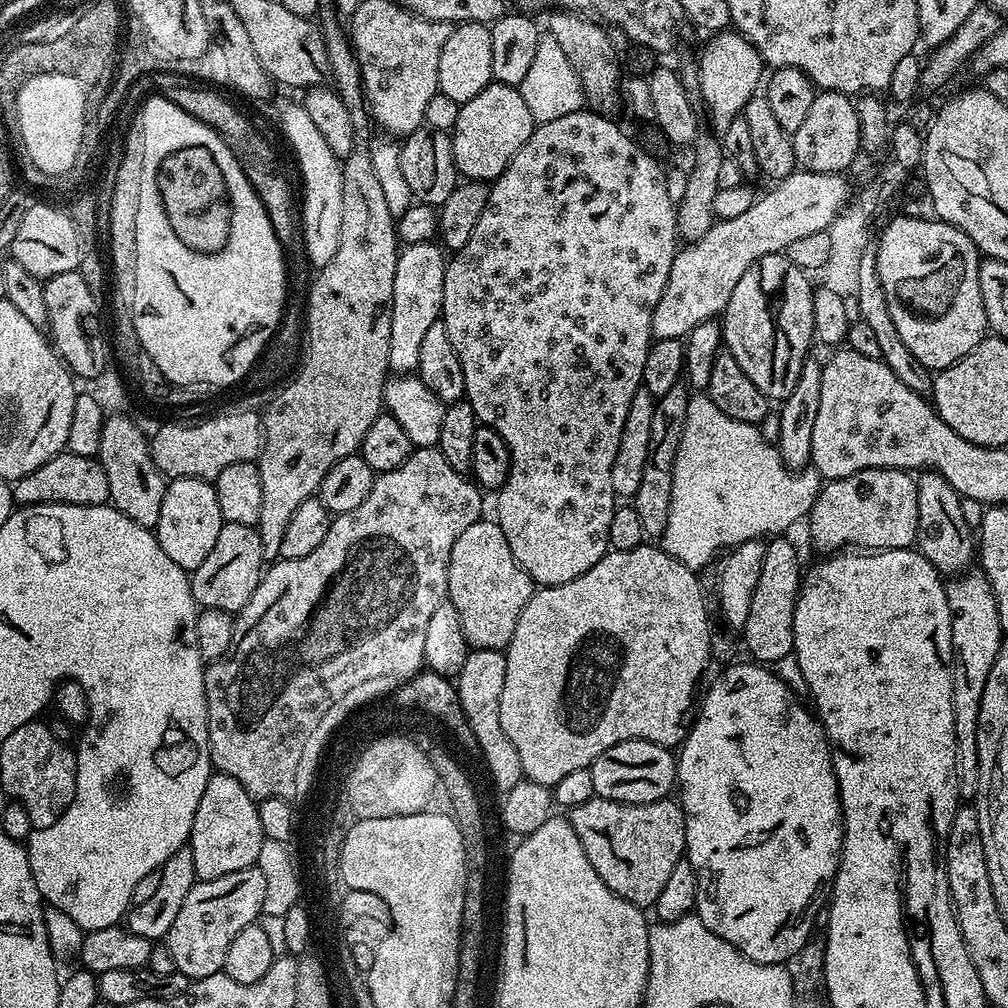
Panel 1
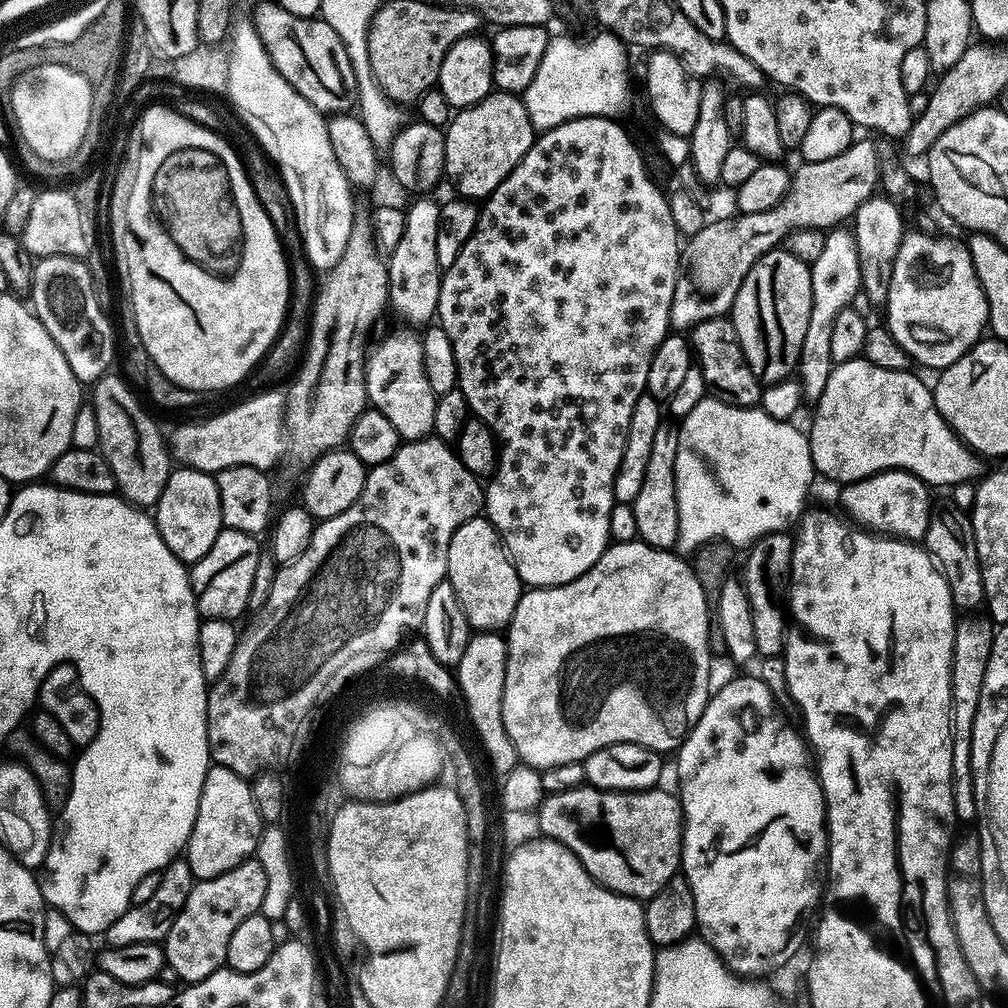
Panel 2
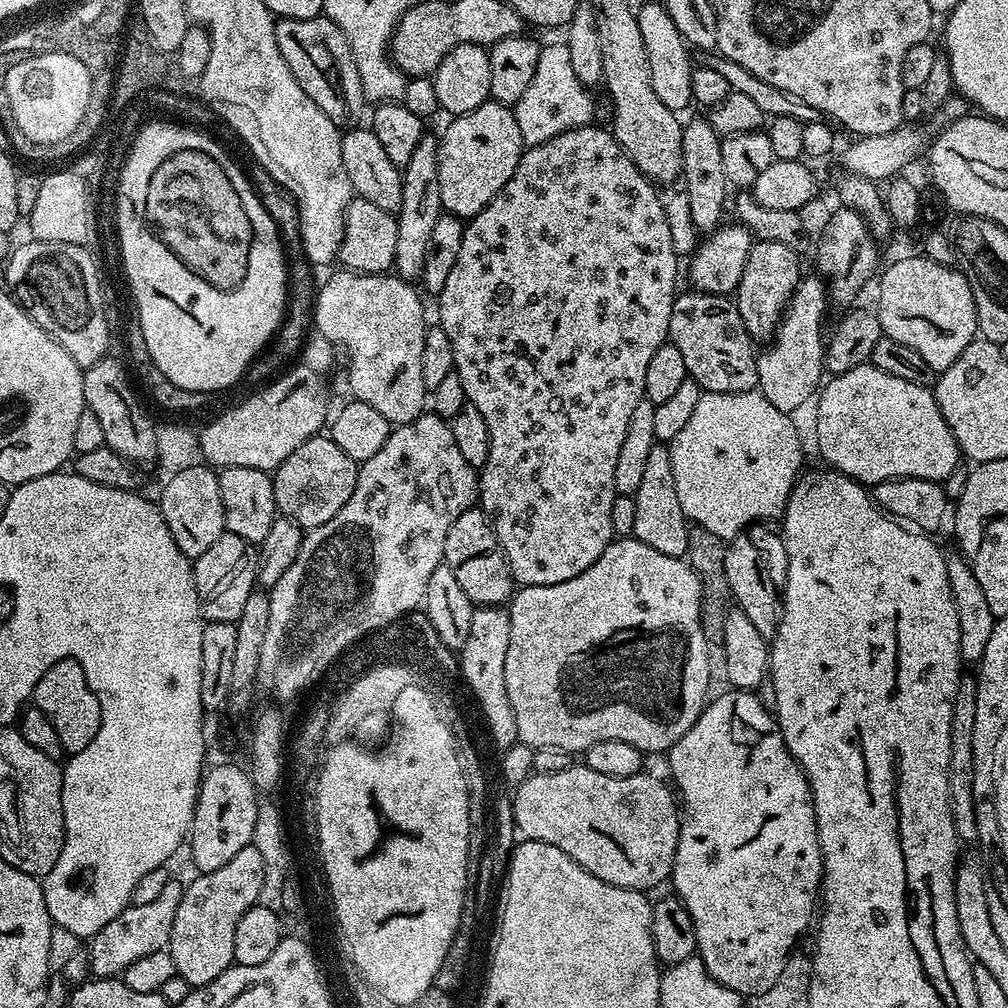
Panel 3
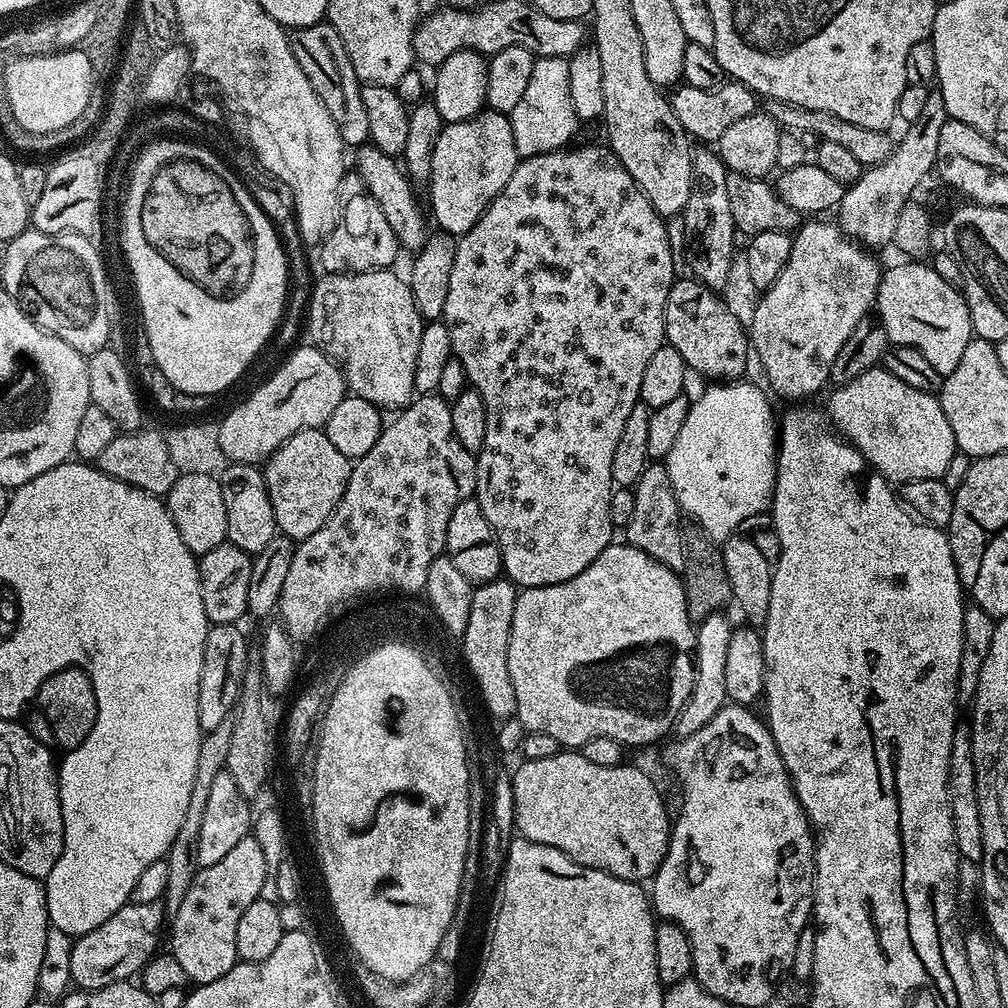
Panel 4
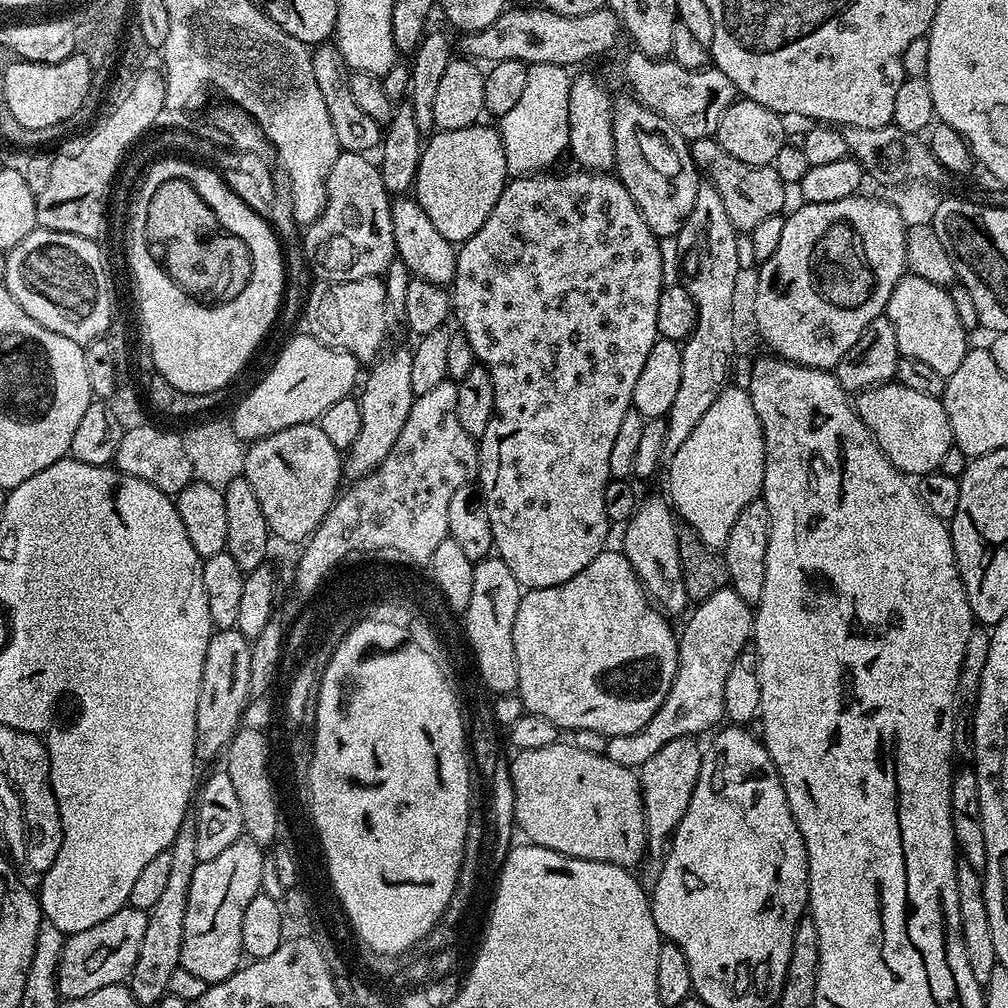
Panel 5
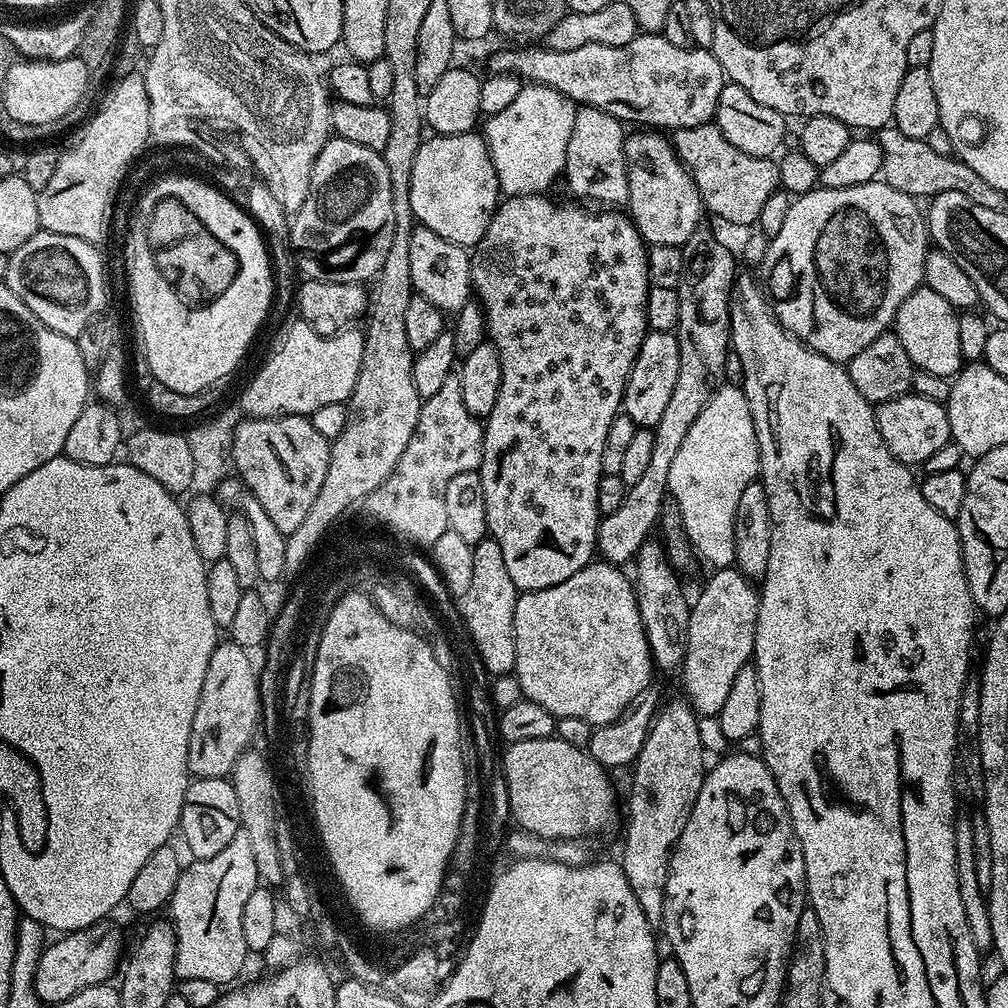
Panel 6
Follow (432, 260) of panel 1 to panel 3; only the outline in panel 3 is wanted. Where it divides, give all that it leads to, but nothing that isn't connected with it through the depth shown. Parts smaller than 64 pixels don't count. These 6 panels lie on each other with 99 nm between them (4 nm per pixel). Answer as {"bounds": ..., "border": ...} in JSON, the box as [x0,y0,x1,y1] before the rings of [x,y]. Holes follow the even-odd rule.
{"bounds":[395,134,442,282],"border":[[[425,134],[410,154],[410,162],[402,166],[402,202],[396,216],[398,226],[398,246],[396,247],[395,275],[412,282],[424,269],[426,250],[430,246],[430,233],[434,231],[434,222],[442,215],[440,195],[438,194],[438,158],[436,150],[438,140],[435,135]]]}

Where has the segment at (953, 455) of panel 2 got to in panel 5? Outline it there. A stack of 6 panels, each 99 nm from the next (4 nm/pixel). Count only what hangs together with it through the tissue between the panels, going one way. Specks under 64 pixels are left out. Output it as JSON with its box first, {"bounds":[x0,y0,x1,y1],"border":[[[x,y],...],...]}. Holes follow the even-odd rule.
{"bounds":[854,382,954,478],"border":[[[889,382],[859,393],[854,403],[857,414],[872,431],[872,437],[886,458],[890,458],[895,468],[909,478],[919,478],[937,471],[942,458],[946,458],[946,450],[954,446],[943,399],[918,394],[918,390],[910,390],[910,386]]]}

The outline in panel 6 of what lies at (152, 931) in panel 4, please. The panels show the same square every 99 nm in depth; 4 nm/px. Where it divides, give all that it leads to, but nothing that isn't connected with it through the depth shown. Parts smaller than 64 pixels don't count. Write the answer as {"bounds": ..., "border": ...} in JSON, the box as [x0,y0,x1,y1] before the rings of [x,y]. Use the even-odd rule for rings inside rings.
{"bounds":[34,923,124,1006],"border":[[[112,923],[89,924],[77,932],[65,932],[53,944],[51,941],[45,947],[38,964],[38,974],[34,974],[34,990],[41,1005],[51,1006],[54,1002],[66,1002],[66,998],[74,998],[74,994],[95,984],[111,981],[111,976],[117,975],[122,964],[120,947],[124,944],[124,932]]]}

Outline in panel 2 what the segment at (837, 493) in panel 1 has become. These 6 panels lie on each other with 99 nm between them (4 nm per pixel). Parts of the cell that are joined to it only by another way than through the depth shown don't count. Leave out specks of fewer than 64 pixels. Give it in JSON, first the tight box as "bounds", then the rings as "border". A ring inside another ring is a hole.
{"bounds":[839,472,934,542],"border":[[[879,472],[870,478],[843,485],[839,491],[839,507],[859,527],[872,534],[920,542],[934,515],[929,485],[909,472]]]}

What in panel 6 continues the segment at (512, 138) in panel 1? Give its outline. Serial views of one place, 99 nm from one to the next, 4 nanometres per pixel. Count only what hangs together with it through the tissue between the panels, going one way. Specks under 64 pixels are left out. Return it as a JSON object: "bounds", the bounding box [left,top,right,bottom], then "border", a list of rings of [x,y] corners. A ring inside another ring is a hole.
{"bounds":[410,131,501,246],"border":[[[479,131],[449,136],[432,134],[421,143],[414,158],[414,170],[410,174],[410,206],[414,210],[419,227],[429,228],[439,237],[446,238],[446,242],[474,246],[480,241],[482,234],[486,234],[486,226],[490,226],[492,215],[501,199],[498,174],[494,170],[490,150]]]}

